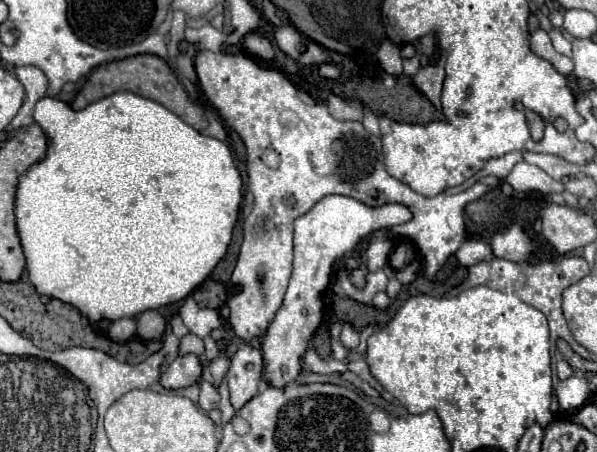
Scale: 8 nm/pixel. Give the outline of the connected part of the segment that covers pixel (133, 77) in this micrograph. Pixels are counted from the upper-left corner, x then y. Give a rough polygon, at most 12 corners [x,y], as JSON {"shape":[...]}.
{"shape":[[156,55],[92,71],[72,109],[118,91],[168,107],[196,131],[208,127],[174,71]]}

